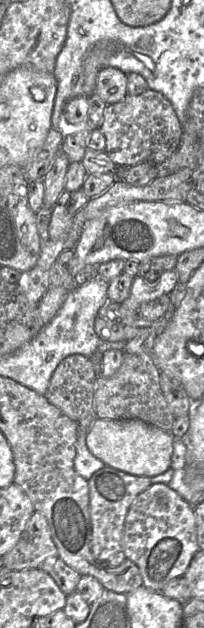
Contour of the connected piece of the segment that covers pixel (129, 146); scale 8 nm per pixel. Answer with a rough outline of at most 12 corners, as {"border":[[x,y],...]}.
{"border":[[148,88],[107,104],[99,127],[118,168],[159,165],[183,128]]}

